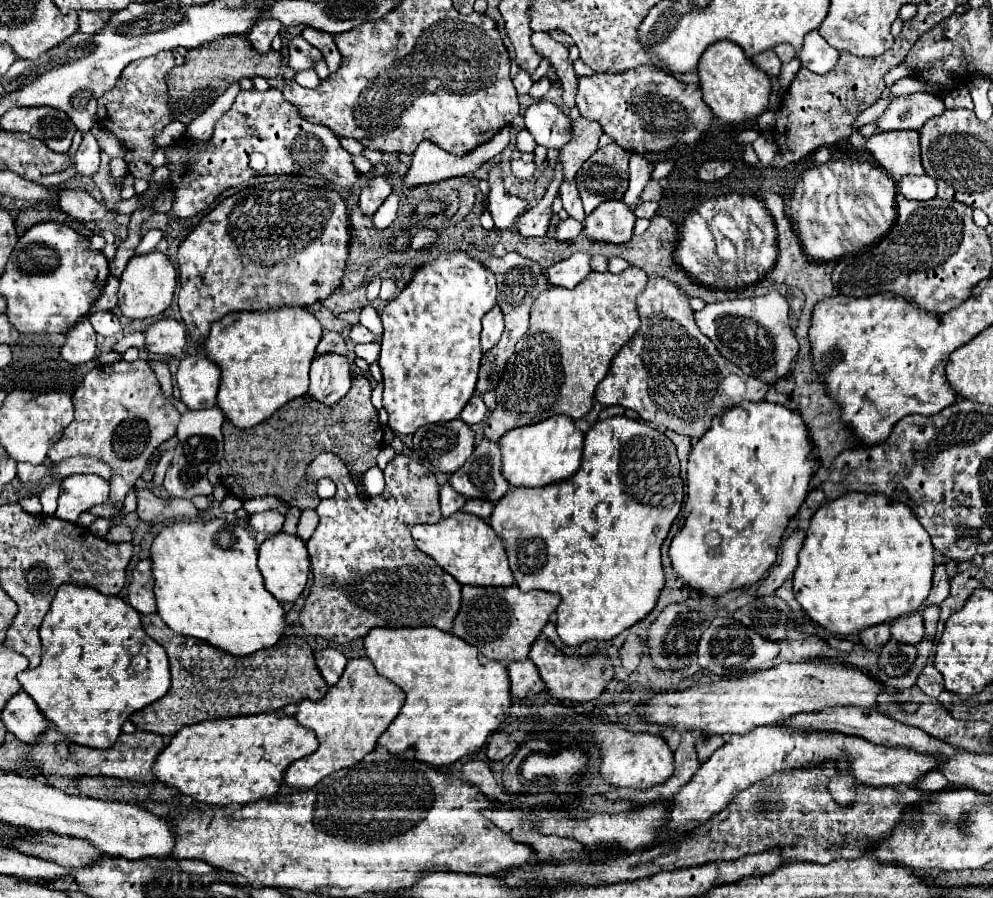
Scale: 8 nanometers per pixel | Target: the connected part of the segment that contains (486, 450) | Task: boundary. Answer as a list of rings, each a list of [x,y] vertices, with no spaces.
[[[482,439],[476,445],[476,461],[466,461],[448,481],[460,495],[478,497],[498,503],[508,491],[508,481],[500,473],[500,449],[498,443]]]

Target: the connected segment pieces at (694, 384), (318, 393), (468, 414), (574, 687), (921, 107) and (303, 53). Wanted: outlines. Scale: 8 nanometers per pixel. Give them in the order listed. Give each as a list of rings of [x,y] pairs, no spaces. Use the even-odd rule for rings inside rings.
[[[652,277],[648,281],[644,293],[638,297],[638,313],[640,313],[642,325],[640,325],[636,337],[632,337],[632,341],[628,345],[624,345],[624,349],[620,349],[618,355],[614,357],[614,361],[608,369],[608,375],[600,381],[600,385],[596,389],[596,401],[602,403],[604,407],[622,405],[624,409],[636,411],[644,421],[662,425],[670,431],[688,435],[692,439],[700,439],[708,431],[712,417],[724,413],[726,409],[734,407],[740,401],[754,401],[754,403],[764,401],[764,397],[768,393],[768,385],[756,377],[744,375],[736,365],[732,365],[728,359],[724,359],[720,355],[716,345],[706,335],[700,333],[700,329],[694,325],[694,311],[690,307],[690,299],[692,297],[688,297],[688,293],[684,293],[684,289],[680,289],[674,281],[670,281],[666,277]],[[728,375],[742,377],[742,381],[746,385],[744,395],[730,395],[730,391],[724,385]]]
[[[336,353],[318,355],[310,365],[310,391],[316,401],[334,405],[350,391],[350,363],[346,357]]]
[[[474,395],[474,397],[466,403],[466,407],[462,409],[460,419],[466,421],[468,425],[474,425],[474,423],[480,423],[486,415],[488,415],[488,409],[486,409],[482,397],[480,397],[480,395]]]
[[[538,639],[532,643],[530,649],[530,659],[534,661],[534,665],[540,671],[540,677],[546,685],[546,691],[560,699],[560,701],[576,701],[576,703],[588,703],[594,701],[602,695],[602,691],[606,689],[608,681],[612,679],[612,665],[606,661],[604,655],[592,659],[592,661],[580,661],[580,659],[572,659],[566,657],[564,653],[560,653],[548,639]]]
[[[928,93],[900,95],[892,99],[886,111],[876,119],[880,131],[898,131],[898,129],[916,129],[920,131],[924,123],[932,117],[944,113],[946,107],[940,97]]]
[[[294,37],[290,41],[290,67],[294,71],[314,69],[318,61],[322,61],[320,49],[310,45],[304,37]]]

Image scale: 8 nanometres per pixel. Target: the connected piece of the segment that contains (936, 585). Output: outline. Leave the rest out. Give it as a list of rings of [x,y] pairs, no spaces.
[[[940,563],[936,565],[934,569],[934,581],[932,581],[932,589],[930,589],[930,595],[926,597],[924,601],[924,607],[928,605],[940,605],[950,593],[950,577],[948,577],[948,571],[946,571],[946,565]]]

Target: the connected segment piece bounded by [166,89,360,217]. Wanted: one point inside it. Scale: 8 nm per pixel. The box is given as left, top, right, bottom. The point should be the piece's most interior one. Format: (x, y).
(292, 145)

